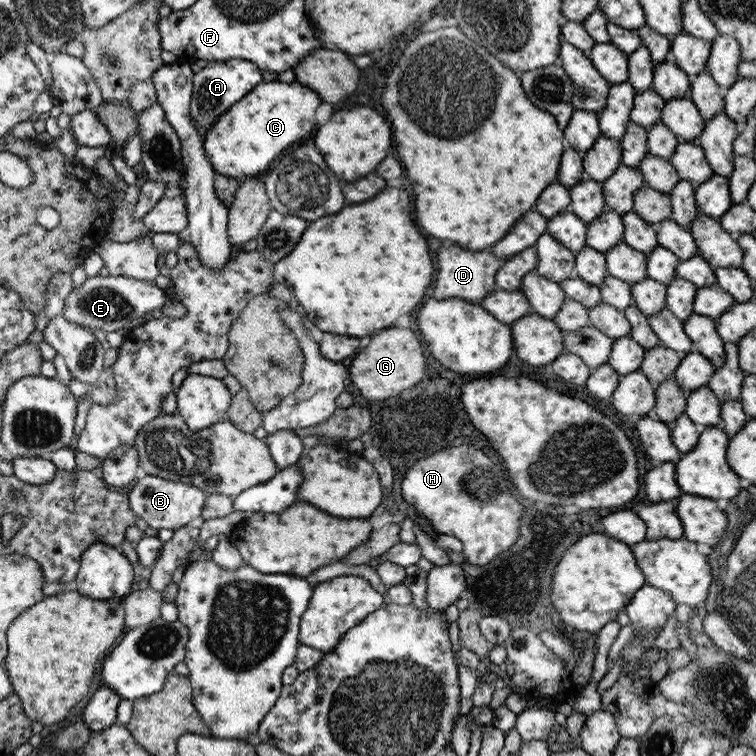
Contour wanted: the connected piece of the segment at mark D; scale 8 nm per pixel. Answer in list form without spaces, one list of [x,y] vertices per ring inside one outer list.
[[[457,246],[451,248],[441,248],[437,252],[437,276],[435,276],[435,288],[433,288],[433,298],[435,300],[445,300],[445,298],[459,298],[471,304],[479,304],[489,292],[497,289],[494,282],[494,275],[499,270],[501,259],[493,255],[489,250],[479,250],[479,252],[467,252]]]

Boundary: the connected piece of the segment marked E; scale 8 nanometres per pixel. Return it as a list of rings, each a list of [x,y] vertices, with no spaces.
[[[97,275],[94,278],[86,278],[80,288],[69,291],[61,316],[71,323],[89,327],[92,331],[101,329],[107,333],[120,331],[124,324],[134,318],[143,317],[147,312],[157,314],[165,305],[165,292],[152,283],[123,276],[101,278]]]

